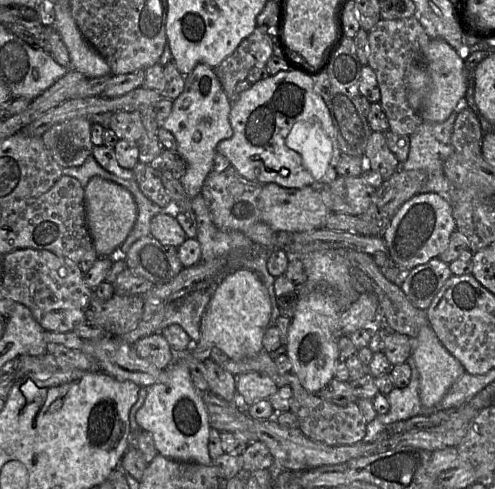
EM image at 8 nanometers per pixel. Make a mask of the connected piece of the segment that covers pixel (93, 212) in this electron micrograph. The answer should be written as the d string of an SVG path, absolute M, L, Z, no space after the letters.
M93 177L84 187L84 202L93 247L100 257L111 257L134 227L137 219L135 199L126 188L103 178Z

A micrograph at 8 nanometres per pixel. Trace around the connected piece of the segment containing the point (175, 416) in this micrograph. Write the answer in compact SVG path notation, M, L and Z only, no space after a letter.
M173 362L157 381L146 389L147 396L135 418L139 428L152 436L158 454L180 462L195 462L206 466L213 464L208 450L211 429L209 415L202 392L192 383L189 367Z

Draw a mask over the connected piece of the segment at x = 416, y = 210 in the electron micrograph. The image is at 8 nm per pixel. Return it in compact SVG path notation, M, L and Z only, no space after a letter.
M418 193L400 206L390 224L382 233L389 260L401 272L438 258L446 250L450 236L456 230L452 208L437 193Z

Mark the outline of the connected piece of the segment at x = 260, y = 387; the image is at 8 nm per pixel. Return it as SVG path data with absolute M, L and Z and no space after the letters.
M247 372L236 376L237 397L245 408L268 399L278 389L274 381L265 373Z

